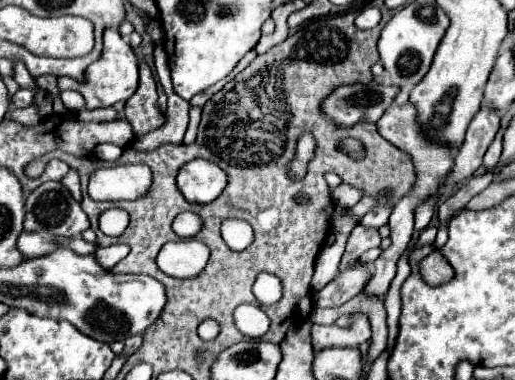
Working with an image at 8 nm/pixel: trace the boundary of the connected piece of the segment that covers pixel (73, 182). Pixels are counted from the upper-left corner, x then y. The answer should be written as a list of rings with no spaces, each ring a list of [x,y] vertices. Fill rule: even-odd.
[[[69,171],[63,179],[61,179],[61,183],[71,191],[71,195],[77,199],[77,201],[81,201],[81,191],[79,191],[79,175],[77,175],[77,171]]]

